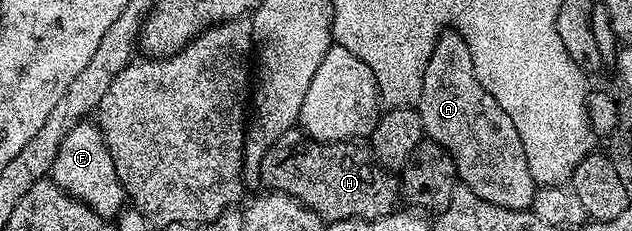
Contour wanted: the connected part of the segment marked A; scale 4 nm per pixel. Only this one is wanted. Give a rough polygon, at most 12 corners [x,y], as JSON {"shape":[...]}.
{"shape":[[458,31],[416,109],[476,197],[515,213],[536,184],[520,133]]}

